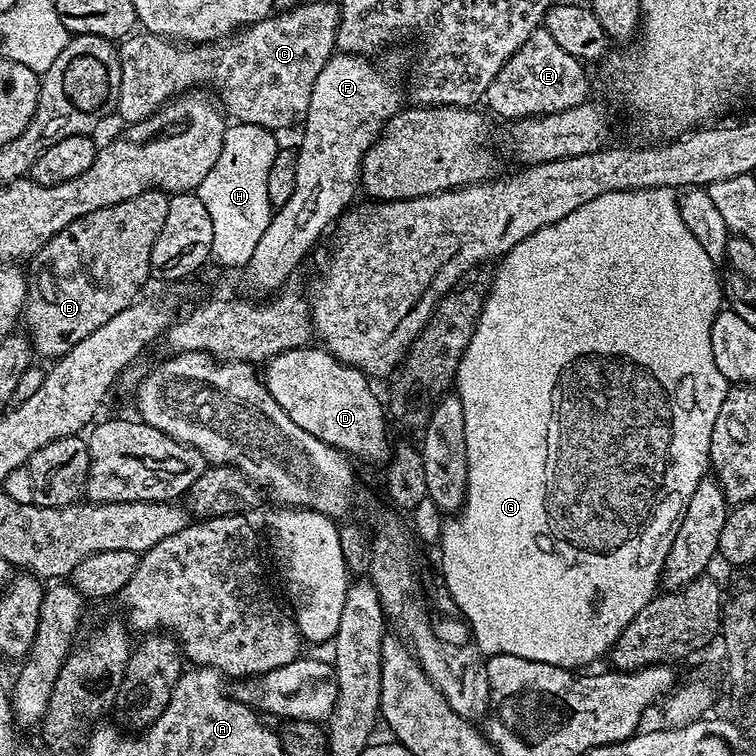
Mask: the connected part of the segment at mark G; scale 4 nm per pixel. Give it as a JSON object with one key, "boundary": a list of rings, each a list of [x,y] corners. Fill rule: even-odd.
{"boundary":[[[643,188],[642,190],[611,192],[610,194],[602,194],[598,198],[590,198],[590,202],[586,202],[582,206],[578,206],[578,210],[566,214],[566,218],[562,218],[558,222],[530,234],[530,238],[518,242],[518,246],[510,249],[495,265],[495,268],[497,267],[496,277],[492,280],[492,289],[487,289],[482,314],[478,318],[476,329],[470,338],[470,346],[466,346],[466,350],[462,354],[454,381],[455,395],[459,396],[462,402],[462,414],[466,414],[468,493],[464,499],[464,507],[460,509],[458,515],[443,525],[443,532],[438,541],[440,568],[444,571],[444,584],[448,587],[448,592],[452,595],[457,610],[468,619],[468,624],[472,627],[473,638],[471,637],[471,639],[474,641],[475,647],[488,656],[496,656],[501,652],[511,656],[521,656],[527,660],[546,662],[569,670],[583,669],[580,668],[583,664],[592,664],[599,656],[607,657],[611,653],[612,644],[618,638],[618,634],[622,634],[622,630],[626,630],[626,626],[634,618],[634,614],[638,614],[638,610],[642,610],[642,606],[649,604],[652,597],[657,595],[664,575],[666,554],[670,554],[670,546],[674,542],[674,534],[678,530],[682,514],[690,502],[690,494],[694,494],[698,482],[709,471],[710,434],[714,430],[714,422],[718,422],[718,410],[722,410],[722,402],[730,387],[728,380],[722,378],[722,370],[718,370],[718,365],[714,362],[714,350],[710,350],[710,330],[714,326],[714,318],[722,311],[722,276],[721,273],[716,273],[718,264],[712,261],[710,256],[702,250],[701,243],[698,242],[697,238],[694,238],[694,235],[690,234],[689,227],[682,222],[677,197],[677,193],[671,188]]]}

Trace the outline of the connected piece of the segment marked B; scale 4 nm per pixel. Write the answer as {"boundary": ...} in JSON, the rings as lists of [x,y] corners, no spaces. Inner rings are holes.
{"boundary":[[[149,190],[138,194],[138,198],[94,210],[94,214],[70,222],[70,226],[58,230],[58,234],[40,248],[31,261],[32,272],[28,276],[28,293],[22,313],[22,324],[28,327],[26,335],[32,341],[37,357],[65,356],[71,348],[78,346],[78,342],[82,342],[82,338],[90,338],[98,326],[106,326],[114,314],[122,314],[122,310],[136,303],[148,276],[153,275],[150,254],[162,230],[162,222],[166,222],[167,209],[168,196],[159,190]]]}

